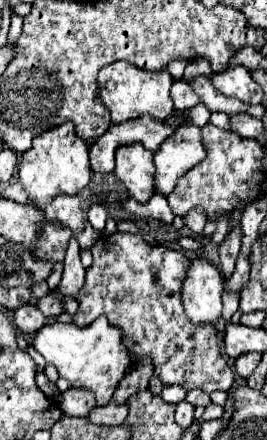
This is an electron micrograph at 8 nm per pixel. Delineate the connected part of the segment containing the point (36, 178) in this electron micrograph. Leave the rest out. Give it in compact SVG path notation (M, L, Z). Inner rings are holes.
M63 124L61 128L51 128L49 132L35 136L31 148L21 156L19 180L27 190L29 198L37 204L37 208L49 204L57 192L71 196L77 194L91 180L87 142L81 140L77 132L73 132L73 124Z

